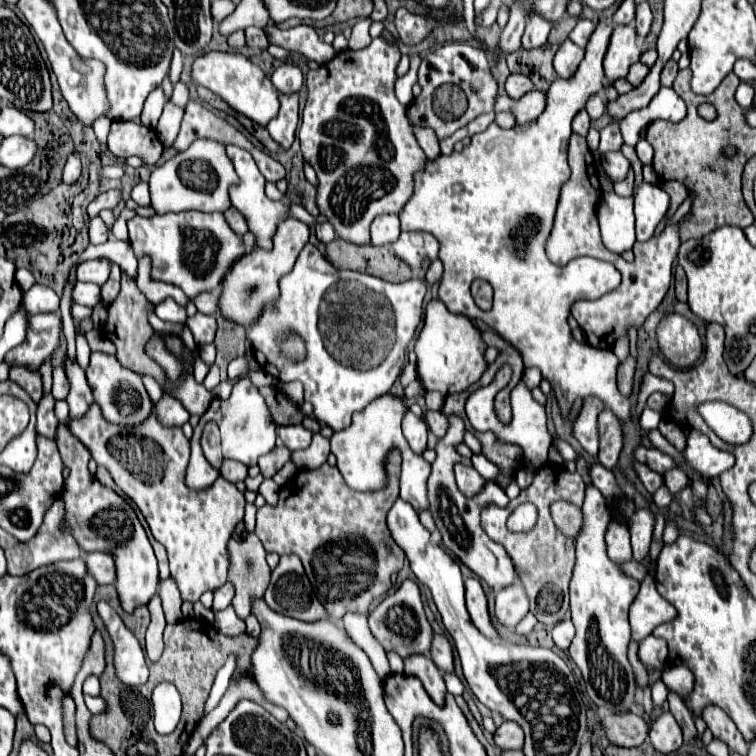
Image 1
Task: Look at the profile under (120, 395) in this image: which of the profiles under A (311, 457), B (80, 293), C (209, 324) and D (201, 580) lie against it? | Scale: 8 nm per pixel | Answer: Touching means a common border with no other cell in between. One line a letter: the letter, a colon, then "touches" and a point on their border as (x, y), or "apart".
A: apart
B: apart
C: apart
D: touches (117, 423)

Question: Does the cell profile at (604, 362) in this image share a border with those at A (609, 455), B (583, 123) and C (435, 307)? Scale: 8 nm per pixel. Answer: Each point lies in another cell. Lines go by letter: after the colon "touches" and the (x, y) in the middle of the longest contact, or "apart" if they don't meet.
A: touches (613, 412)
B: touches (573, 118)
C: touches (450, 310)

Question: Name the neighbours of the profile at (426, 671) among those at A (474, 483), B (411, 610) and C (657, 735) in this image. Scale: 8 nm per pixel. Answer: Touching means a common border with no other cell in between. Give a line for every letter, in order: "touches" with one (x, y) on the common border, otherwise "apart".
A: apart
B: touches (417, 654)
C: apart

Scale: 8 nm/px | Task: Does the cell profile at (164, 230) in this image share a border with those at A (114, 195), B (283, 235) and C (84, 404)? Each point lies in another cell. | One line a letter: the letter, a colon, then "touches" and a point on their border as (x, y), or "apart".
A: apart
B: touches (229, 271)
C: apart

